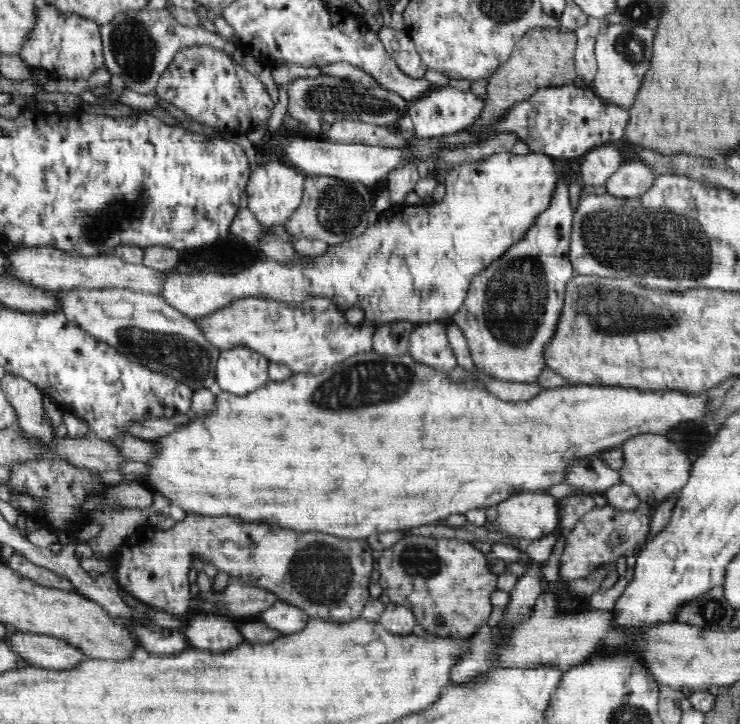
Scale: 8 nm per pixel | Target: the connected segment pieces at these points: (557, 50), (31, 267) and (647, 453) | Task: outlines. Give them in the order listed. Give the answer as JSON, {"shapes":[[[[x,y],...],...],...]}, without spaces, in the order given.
{"shapes":[[[[530,29],[522,39],[518,40],[507,62],[502,64],[489,79],[485,95],[486,108],[473,124],[492,120],[502,109],[508,109],[518,101],[528,100],[538,88],[572,84],[577,77],[576,48],[575,30]]],[[[17,247],[6,252],[12,261],[12,273],[28,286],[40,286],[44,290],[76,289],[131,289],[158,295],[163,291],[166,273],[148,268],[144,264],[131,264],[115,254],[81,258],[65,254],[56,247]]],[[[640,433],[621,442],[621,466],[618,469],[623,483],[630,485],[638,499],[653,506],[666,501],[670,494],[681,491],[688,483],[693,464],[684,449],[662,435]]]]}

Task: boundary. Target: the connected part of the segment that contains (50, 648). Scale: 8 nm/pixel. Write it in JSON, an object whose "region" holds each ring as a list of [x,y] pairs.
{"region":[[[17,630],[12,635],[7,634],[5,644],[7,644],[9,650],[14,651],[16,655],[20,655],[20,658],[24,659],[26,664],[36,668],[52,670],[72,669],[86,659],[84,654],[81,654],[80,650],[77,650],[72,644],[66,643],[62,639],[57,639],[52,635],[46,636]]]}

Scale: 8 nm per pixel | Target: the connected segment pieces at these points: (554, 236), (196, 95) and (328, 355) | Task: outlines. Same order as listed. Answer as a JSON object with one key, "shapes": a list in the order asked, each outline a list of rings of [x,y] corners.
{"shapes":[[[[560,181],[552,196],[550,208],[538,216],[536,224],[526,232],[523,239],[510,247],[500,258],[495,259],[488,268],[474,276],[463,306],[450,319],[462,326],[474,364],[480,372],[486,372],[500,380],[534,382],[542,369],[546,368],[544,352],[558,330],[566,287],[576,274],[569,259],[574,213],[567,183]]],[[[191,45],[177,52],[155,91],[160,99],[197,120],[208,133],[216,128],[221,132],[256,137],[275,107],[266,87],[256,76],[235,64],[232,56],[212,46]]],[[[244,296],[232,300],[224,308],[214,311],[206,317],[198,318],[204,327],[206,337],[218,345],[220,351],[244,346],[259,352],[269,361],[285,364],[293,373],[309,373],[316,375],[326,368],[334,366],[351,356],[364,354],[373,350],[373,340],[380,323],[362,321],[352,325],[346,321],[344,310],[337,308],[331,298],[308,296],[304,302],[276,302],[263,296]]]]}

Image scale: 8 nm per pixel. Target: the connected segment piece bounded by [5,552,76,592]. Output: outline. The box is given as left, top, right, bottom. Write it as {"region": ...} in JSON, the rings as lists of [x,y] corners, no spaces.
{"region":[[[17,552],[5,563],[19,575],[40,584],[40,586],[56,588],[66,592],[76,592],[76,587],[68,580],[68,577],[62,577],[53,570],[34,564]]]}

